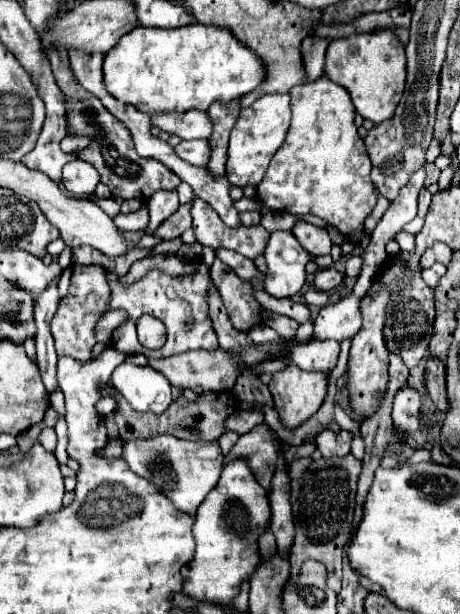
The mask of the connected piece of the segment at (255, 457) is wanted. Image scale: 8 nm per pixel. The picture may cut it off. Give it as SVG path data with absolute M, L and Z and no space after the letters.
M266 423L258 425L256 429L240 435L238 443L232 447L230 455L226 455L224 463L244 457L250 463L250 469L256 477L256 481L266 489L269 494L272 491L272 475L276 473L276 461L282 449L282 441L272 437L272 431Z

